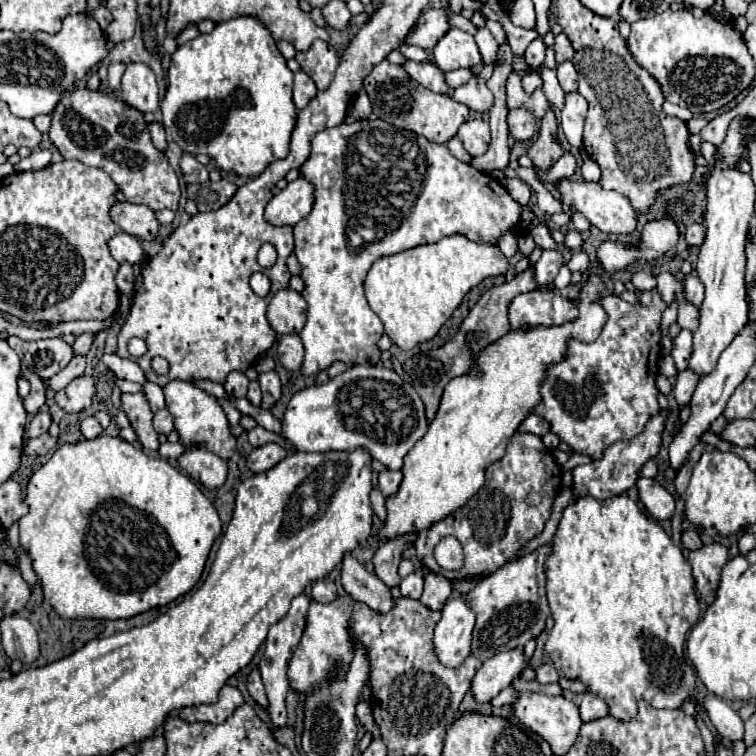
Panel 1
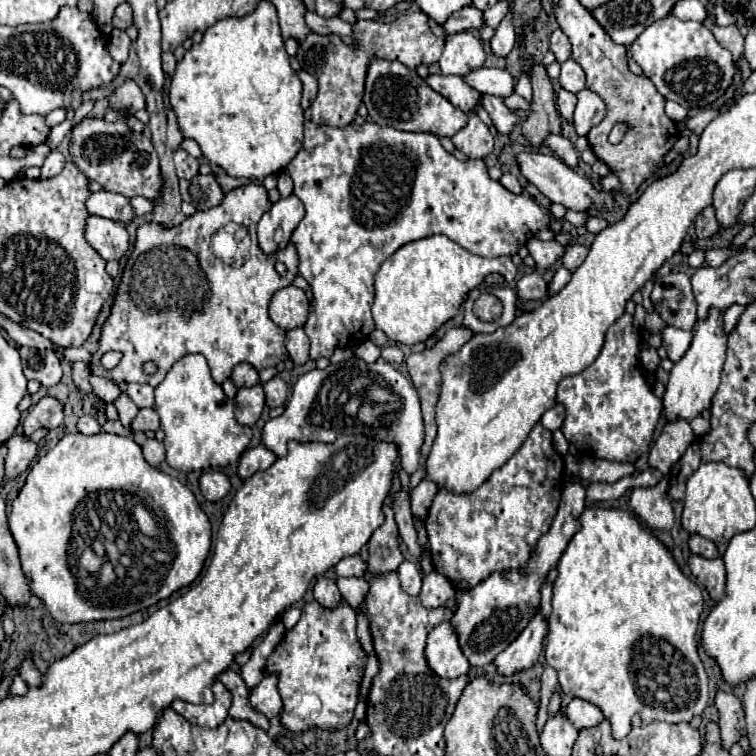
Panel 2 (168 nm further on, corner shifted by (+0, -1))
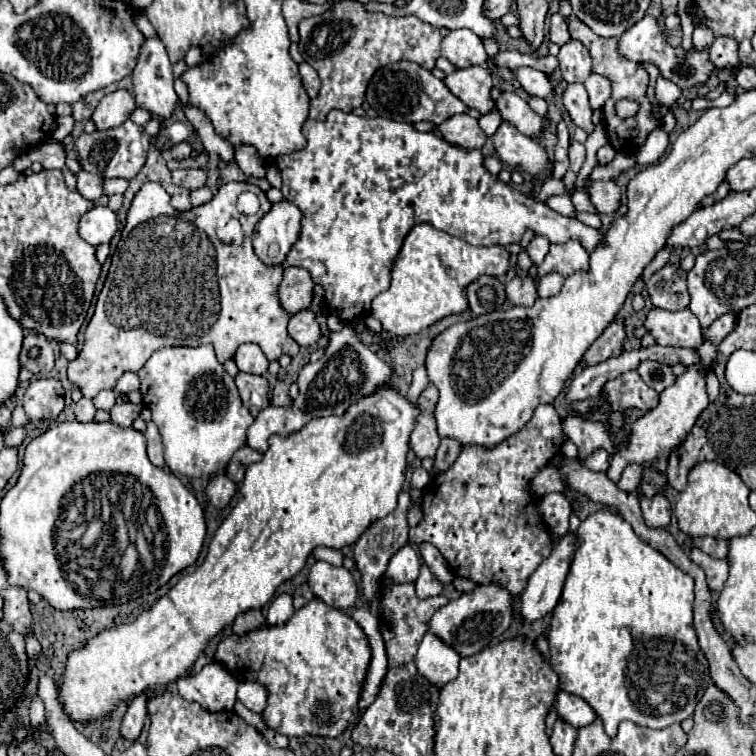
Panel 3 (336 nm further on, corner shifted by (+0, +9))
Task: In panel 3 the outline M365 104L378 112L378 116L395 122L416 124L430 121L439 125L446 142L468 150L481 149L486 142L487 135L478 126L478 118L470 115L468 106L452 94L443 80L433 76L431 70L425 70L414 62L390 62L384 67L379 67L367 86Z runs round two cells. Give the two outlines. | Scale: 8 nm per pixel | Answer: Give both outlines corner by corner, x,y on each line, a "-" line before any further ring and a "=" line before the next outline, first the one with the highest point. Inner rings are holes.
409,61
390,62
384,67
379,67
367,86
365,104
378,112
378,116
410,124
430,121
439,125
456,114
467,113
470,110
460,98
452,94
443,80
433,76
431,70
425,70
419,64
=
469,112
456,114
439,124
442,137
450,144
462,148
481,149
486,142
486,134
478,126
478,118
470,115

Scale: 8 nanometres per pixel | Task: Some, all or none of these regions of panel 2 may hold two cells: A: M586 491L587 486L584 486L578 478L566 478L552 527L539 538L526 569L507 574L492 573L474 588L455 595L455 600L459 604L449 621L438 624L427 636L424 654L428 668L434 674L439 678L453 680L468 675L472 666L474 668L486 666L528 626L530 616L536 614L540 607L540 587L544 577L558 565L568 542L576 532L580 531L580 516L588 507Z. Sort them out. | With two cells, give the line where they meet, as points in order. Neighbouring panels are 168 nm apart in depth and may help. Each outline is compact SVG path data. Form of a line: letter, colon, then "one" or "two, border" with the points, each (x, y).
A: two, border (449, 620), (459, 648), (470, 666)

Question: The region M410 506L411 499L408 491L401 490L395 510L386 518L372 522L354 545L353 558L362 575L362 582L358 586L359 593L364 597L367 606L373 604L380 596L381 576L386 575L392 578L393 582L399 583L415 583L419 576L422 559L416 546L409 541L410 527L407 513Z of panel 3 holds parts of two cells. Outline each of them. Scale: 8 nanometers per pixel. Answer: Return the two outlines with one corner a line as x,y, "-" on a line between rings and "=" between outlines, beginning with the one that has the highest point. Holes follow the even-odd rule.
401,490
397,499
397,506
391,514
388,514
386,518
380,518
375,522
372,522
371,526
365,532
360,535
358,541
354,545
354,561
356,567
361,572
362,582
360,583
359,593
364,597
367,602
367,606
370,606
378,600
381,591
381,576
385,575
388,564
392,559
392,556
404,547
409,541
409,524
407,521
408,509
411,506
411,499
408,491
=
406,543
392,556
385,575
392,578
393,582
415,583
421,563
422,559
416,546

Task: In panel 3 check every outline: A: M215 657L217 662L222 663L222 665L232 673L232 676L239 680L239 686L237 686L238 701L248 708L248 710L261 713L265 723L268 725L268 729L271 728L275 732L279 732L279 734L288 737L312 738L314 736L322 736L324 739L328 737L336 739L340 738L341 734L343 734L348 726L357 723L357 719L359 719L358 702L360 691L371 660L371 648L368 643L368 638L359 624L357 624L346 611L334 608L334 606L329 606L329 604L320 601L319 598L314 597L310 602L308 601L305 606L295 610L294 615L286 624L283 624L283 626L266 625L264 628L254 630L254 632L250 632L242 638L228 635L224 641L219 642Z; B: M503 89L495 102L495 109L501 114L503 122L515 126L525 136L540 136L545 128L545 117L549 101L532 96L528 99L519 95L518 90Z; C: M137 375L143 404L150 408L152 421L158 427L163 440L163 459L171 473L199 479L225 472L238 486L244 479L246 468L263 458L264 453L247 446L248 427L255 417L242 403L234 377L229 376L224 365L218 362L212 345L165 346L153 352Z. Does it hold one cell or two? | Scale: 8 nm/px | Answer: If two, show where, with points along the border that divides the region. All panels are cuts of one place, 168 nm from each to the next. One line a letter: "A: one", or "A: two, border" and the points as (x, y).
A: two, border (239, 681), (256, 680), (267, 689), (267, 703), (260, 712)
B: two, border (527, 99), (529, 107), (544, 117)
C: two, border (246, 445), (240, 447), (231, 456), (224, 468), (225, 471)

